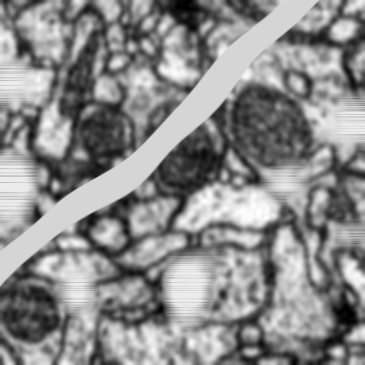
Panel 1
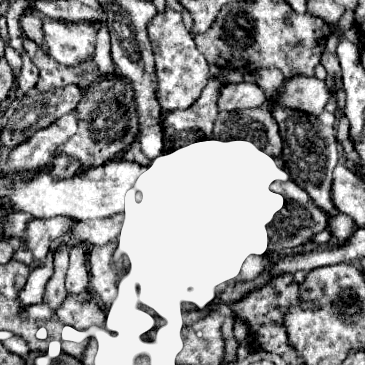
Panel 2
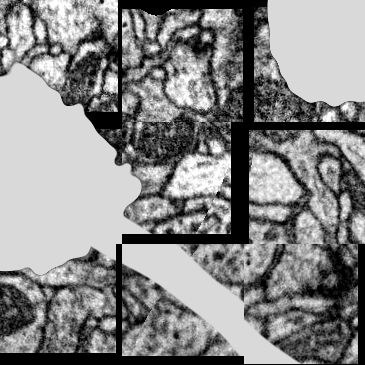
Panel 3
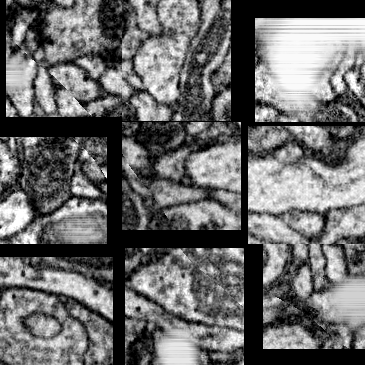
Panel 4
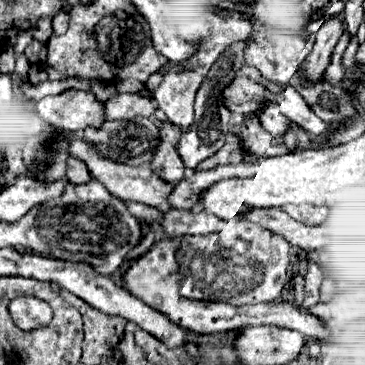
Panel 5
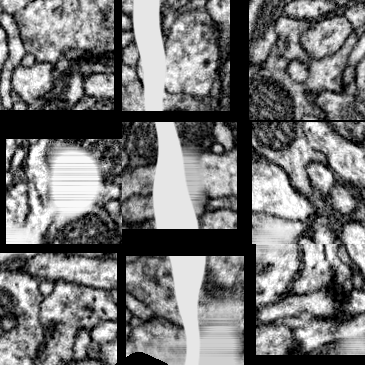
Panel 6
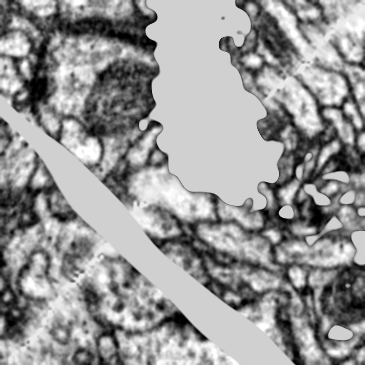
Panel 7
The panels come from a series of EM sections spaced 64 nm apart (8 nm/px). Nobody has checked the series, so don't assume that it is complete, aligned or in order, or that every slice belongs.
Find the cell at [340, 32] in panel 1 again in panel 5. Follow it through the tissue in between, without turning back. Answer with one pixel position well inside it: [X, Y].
[278, 56]

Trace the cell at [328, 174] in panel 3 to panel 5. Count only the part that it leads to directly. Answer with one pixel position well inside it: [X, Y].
[296, 139]

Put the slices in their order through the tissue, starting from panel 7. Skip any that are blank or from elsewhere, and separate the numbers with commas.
7, 1, 3, 6, 2, 4, 5

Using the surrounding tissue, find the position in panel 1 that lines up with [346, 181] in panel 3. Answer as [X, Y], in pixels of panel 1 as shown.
[331, 205]

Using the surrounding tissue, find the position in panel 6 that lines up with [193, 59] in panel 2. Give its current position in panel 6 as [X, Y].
[170, 48]

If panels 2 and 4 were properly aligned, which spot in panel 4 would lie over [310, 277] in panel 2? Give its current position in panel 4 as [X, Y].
[54, 298]

